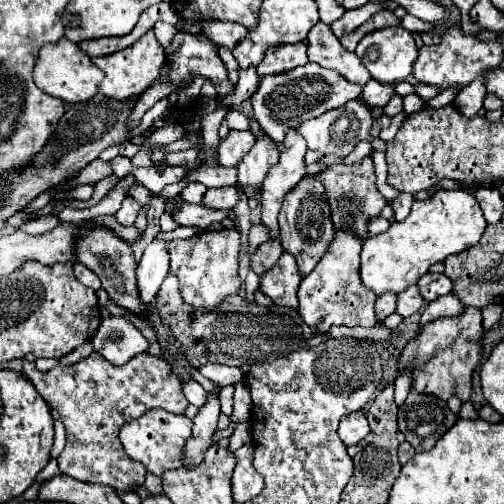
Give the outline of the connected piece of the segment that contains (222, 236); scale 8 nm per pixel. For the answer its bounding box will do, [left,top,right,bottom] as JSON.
[168,230,242,308]

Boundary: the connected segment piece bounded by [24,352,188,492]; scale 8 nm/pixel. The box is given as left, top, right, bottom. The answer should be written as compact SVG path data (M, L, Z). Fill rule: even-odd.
M144 352L136 354L124 366L114 366L100 354L92 354L74 366L56 366L48 372L40 372L34 362L24 360L24 376L50 406L58 408L60 420L66 426L66 448L58 456L62 474L88 484L104 484L116 492L130 492L144 486L146 476L146 468L126 456L118 438L120 428L152 408L162 408L172 414L184 414L188 408L182 382L170 364Z

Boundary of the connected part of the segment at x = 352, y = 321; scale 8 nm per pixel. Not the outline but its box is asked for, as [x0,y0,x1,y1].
[298,230,376,332]

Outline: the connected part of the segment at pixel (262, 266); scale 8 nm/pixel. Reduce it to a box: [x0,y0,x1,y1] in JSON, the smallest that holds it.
[250,240,282,276]

